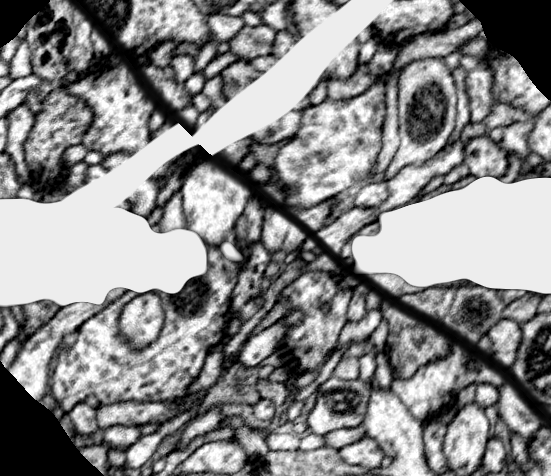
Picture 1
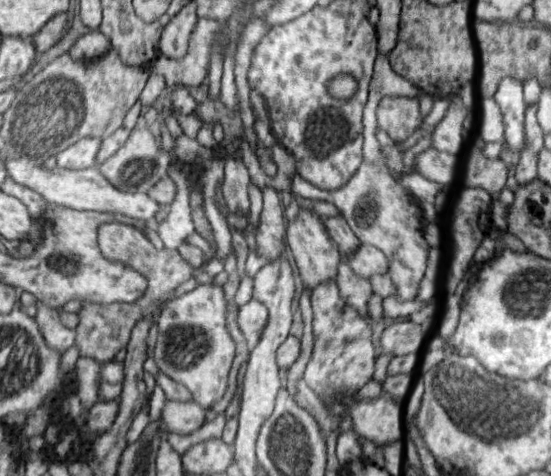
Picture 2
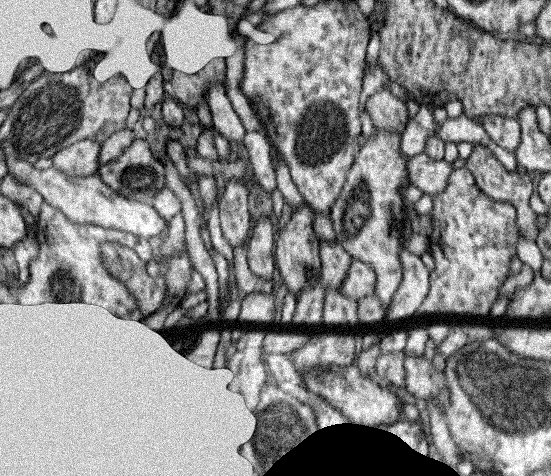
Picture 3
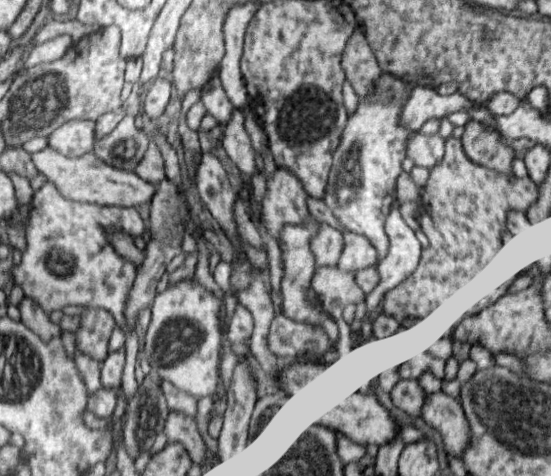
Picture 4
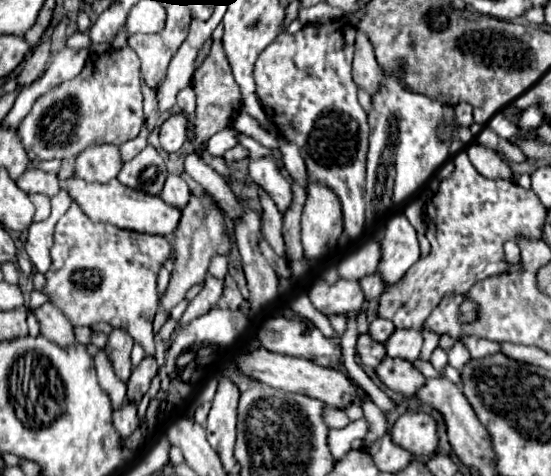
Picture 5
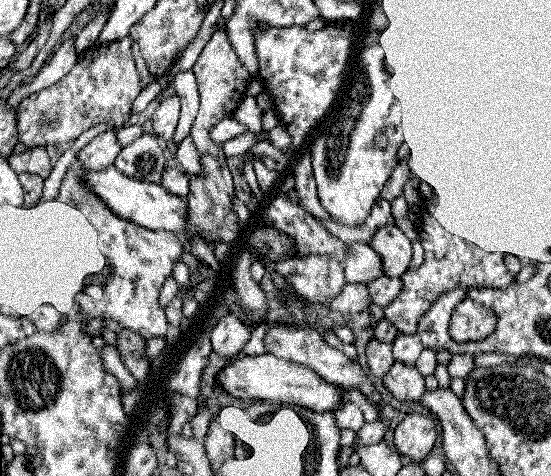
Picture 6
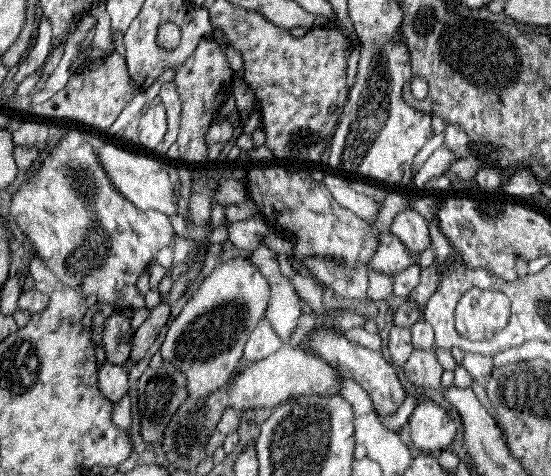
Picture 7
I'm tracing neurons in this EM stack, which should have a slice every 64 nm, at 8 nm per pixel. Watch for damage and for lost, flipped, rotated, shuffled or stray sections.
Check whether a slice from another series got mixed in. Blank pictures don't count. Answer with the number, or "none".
none

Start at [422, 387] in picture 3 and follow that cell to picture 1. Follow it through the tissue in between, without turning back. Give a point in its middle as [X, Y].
[250, 41]

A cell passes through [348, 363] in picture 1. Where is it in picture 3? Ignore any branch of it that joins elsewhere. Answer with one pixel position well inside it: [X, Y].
[167, 204]

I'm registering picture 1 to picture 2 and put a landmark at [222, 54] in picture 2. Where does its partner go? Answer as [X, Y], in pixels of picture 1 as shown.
[203, 409]

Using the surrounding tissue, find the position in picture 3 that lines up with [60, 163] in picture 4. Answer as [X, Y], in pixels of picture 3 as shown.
[62, 184]

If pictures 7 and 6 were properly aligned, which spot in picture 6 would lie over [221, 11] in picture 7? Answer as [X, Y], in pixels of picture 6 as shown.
[237, 10]

